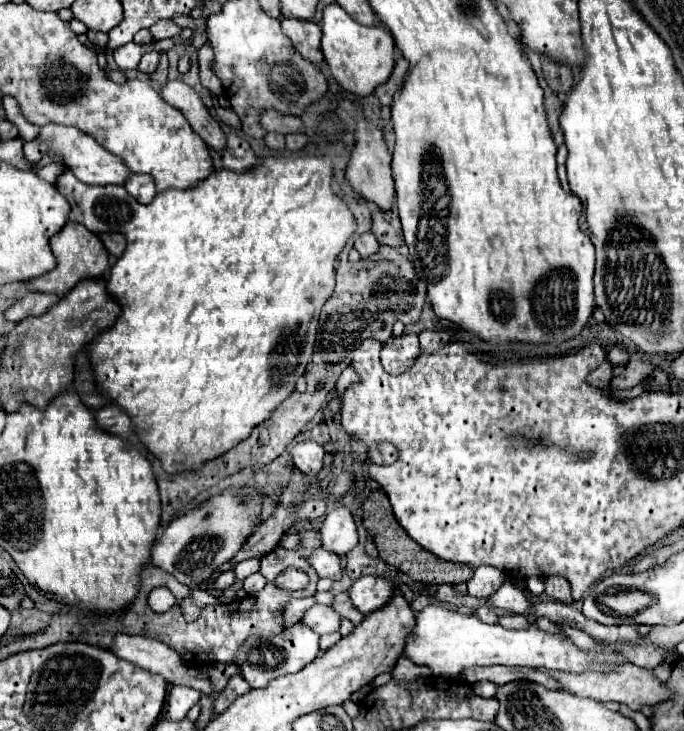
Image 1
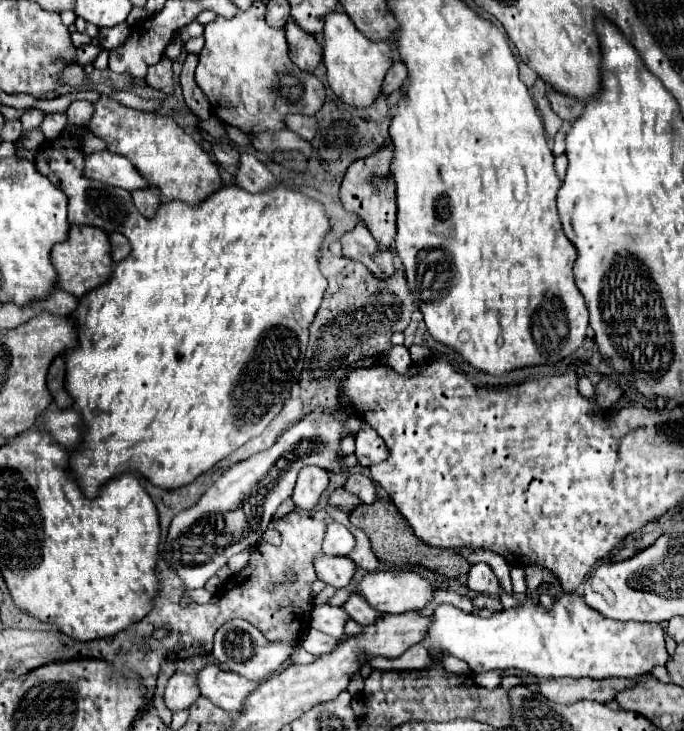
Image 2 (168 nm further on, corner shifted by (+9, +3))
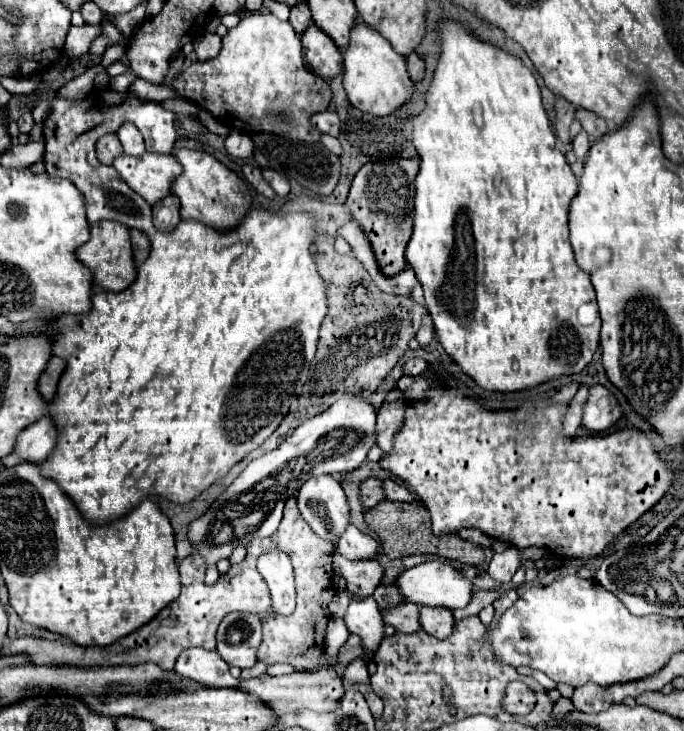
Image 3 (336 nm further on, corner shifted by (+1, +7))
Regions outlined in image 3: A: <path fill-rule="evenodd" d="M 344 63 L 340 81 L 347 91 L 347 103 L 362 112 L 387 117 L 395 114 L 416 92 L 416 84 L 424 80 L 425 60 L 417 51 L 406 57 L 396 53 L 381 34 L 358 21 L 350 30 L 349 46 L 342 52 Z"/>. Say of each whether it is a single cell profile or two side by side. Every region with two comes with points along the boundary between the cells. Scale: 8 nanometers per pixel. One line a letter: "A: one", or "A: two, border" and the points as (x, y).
A: two, border (406, 58), (406, 70), (410, 79), (415, 84)

